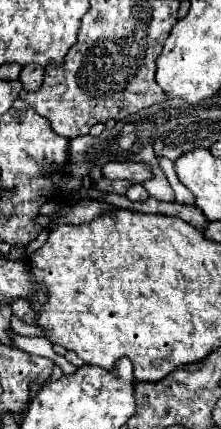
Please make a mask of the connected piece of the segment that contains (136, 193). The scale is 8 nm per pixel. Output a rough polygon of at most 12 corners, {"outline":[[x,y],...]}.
{"outline":[[142,184],[126,192],[130,202],[146,202],[148,194]]}

